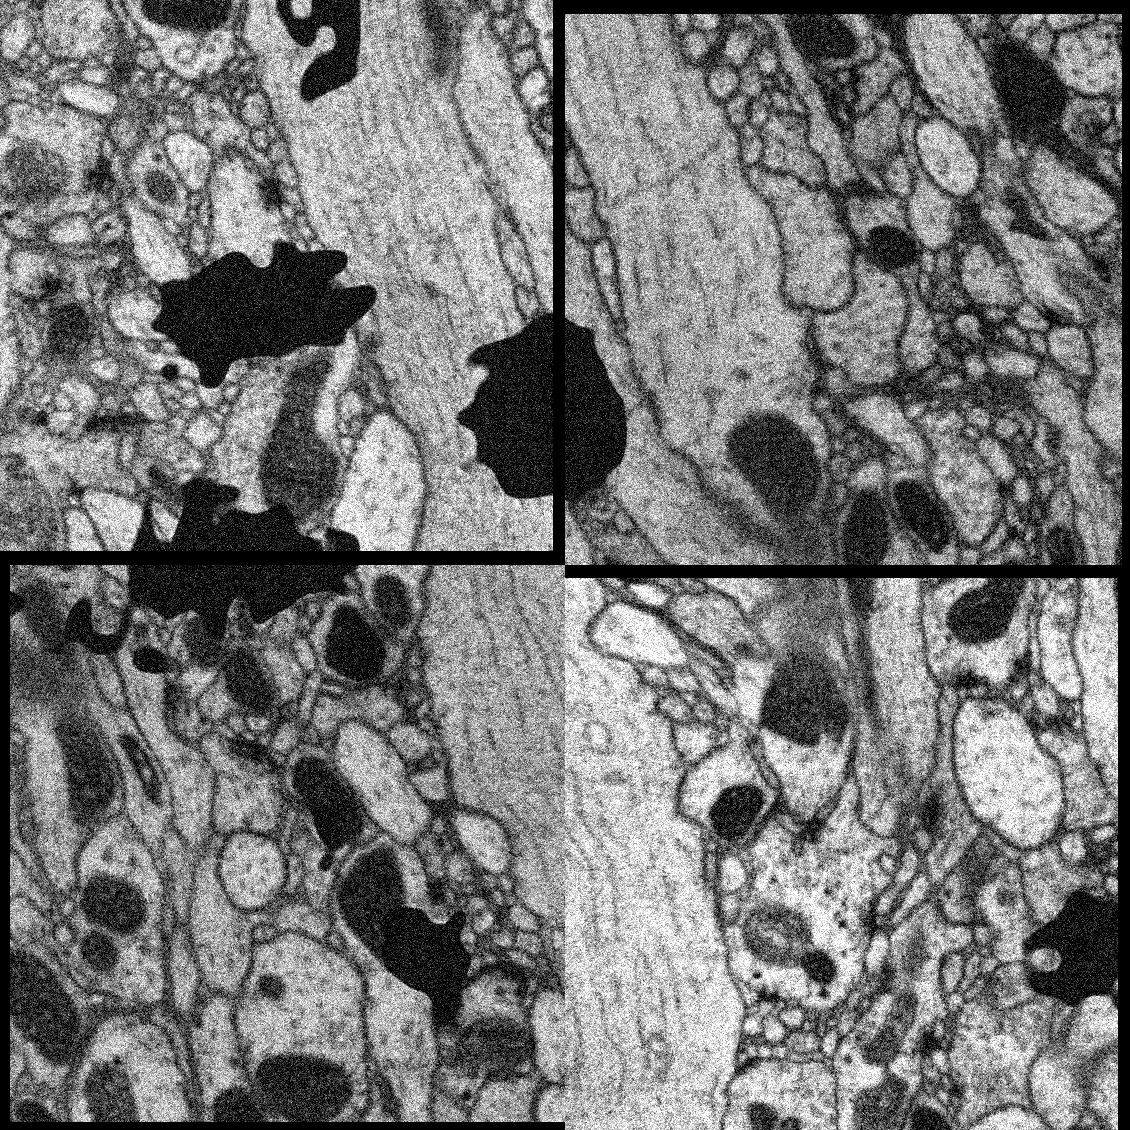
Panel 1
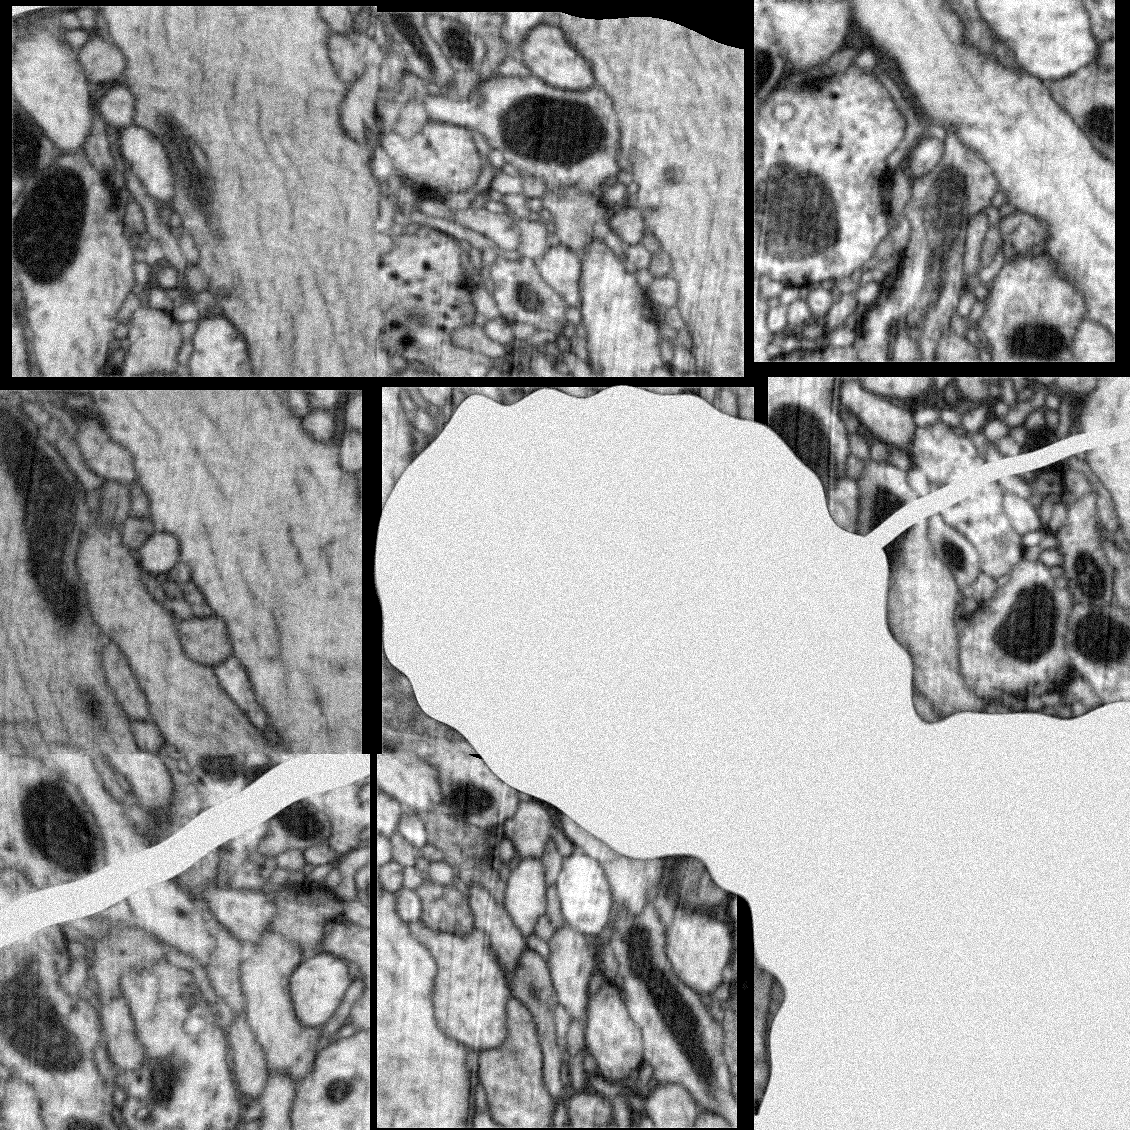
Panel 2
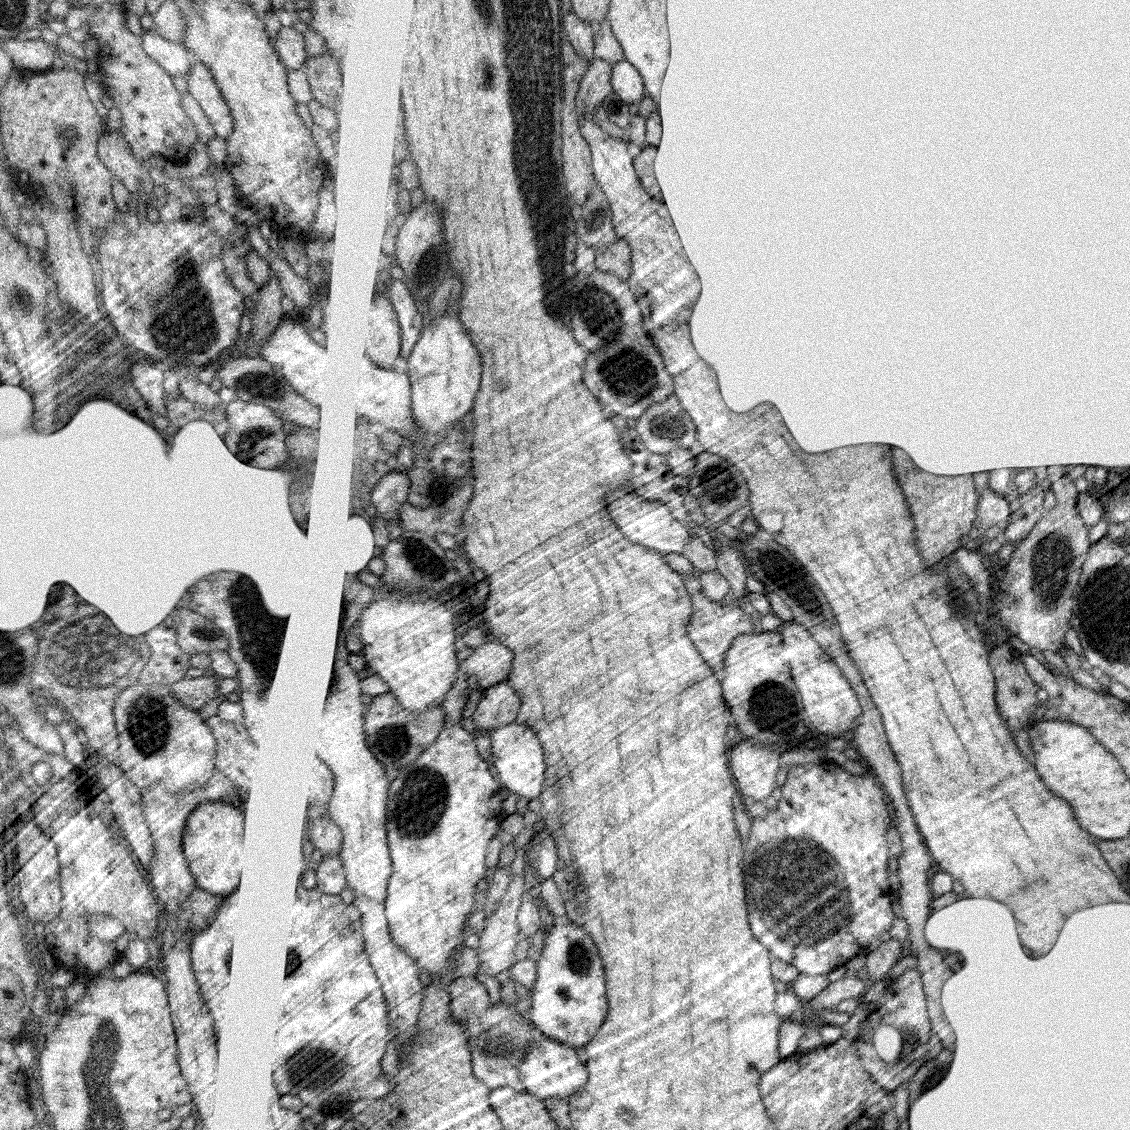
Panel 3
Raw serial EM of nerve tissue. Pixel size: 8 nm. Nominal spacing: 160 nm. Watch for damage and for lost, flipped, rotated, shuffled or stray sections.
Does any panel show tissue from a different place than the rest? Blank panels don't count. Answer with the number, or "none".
none

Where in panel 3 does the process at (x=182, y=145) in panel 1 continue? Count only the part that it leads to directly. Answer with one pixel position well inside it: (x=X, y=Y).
(x=203, y=86)

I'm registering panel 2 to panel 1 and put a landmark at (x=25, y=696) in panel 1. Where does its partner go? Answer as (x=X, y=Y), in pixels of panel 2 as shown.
(x=48, y=849)

